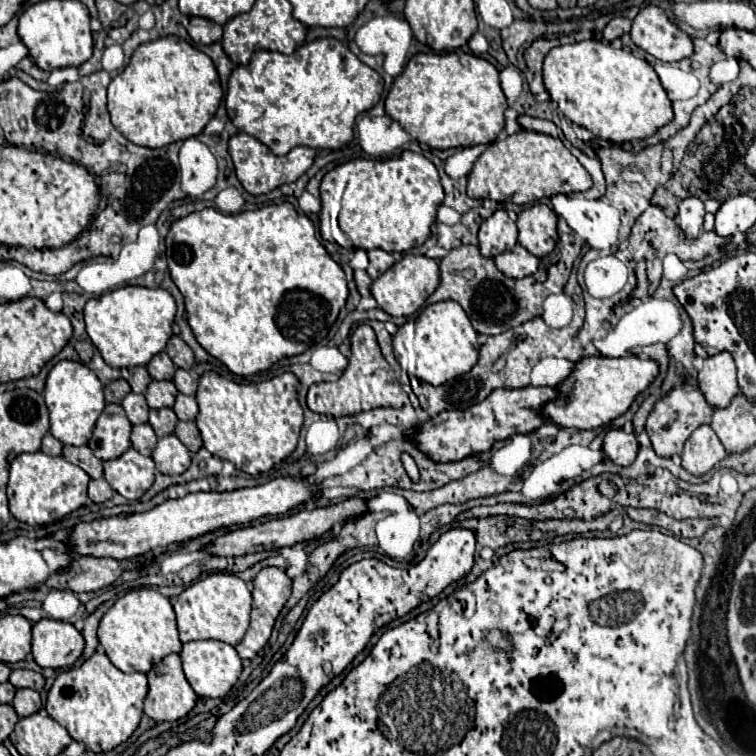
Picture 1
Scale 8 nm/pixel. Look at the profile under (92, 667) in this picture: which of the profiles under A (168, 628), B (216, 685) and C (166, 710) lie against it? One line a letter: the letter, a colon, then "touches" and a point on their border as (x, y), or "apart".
A: touches (118, 667)
B: apart
C: touches (147, 692)

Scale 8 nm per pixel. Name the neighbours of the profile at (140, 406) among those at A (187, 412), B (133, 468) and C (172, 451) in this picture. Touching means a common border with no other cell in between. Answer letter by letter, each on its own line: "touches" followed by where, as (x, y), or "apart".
A: apart
B: apart
C: apart

